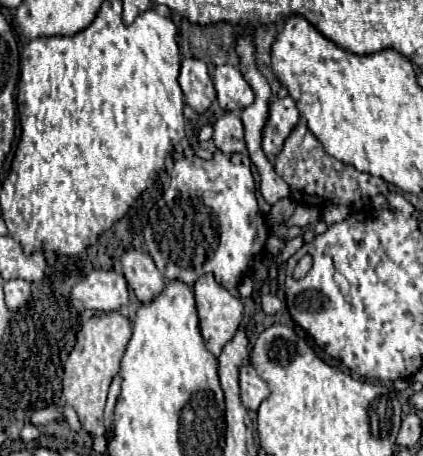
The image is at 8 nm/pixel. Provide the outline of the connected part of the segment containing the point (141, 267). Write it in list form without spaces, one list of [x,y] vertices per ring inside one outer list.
[[[132,249],[122,255],[122,273],[142,303],[152,301],[166,285],[166,277],[156,269],[148,253]]]

